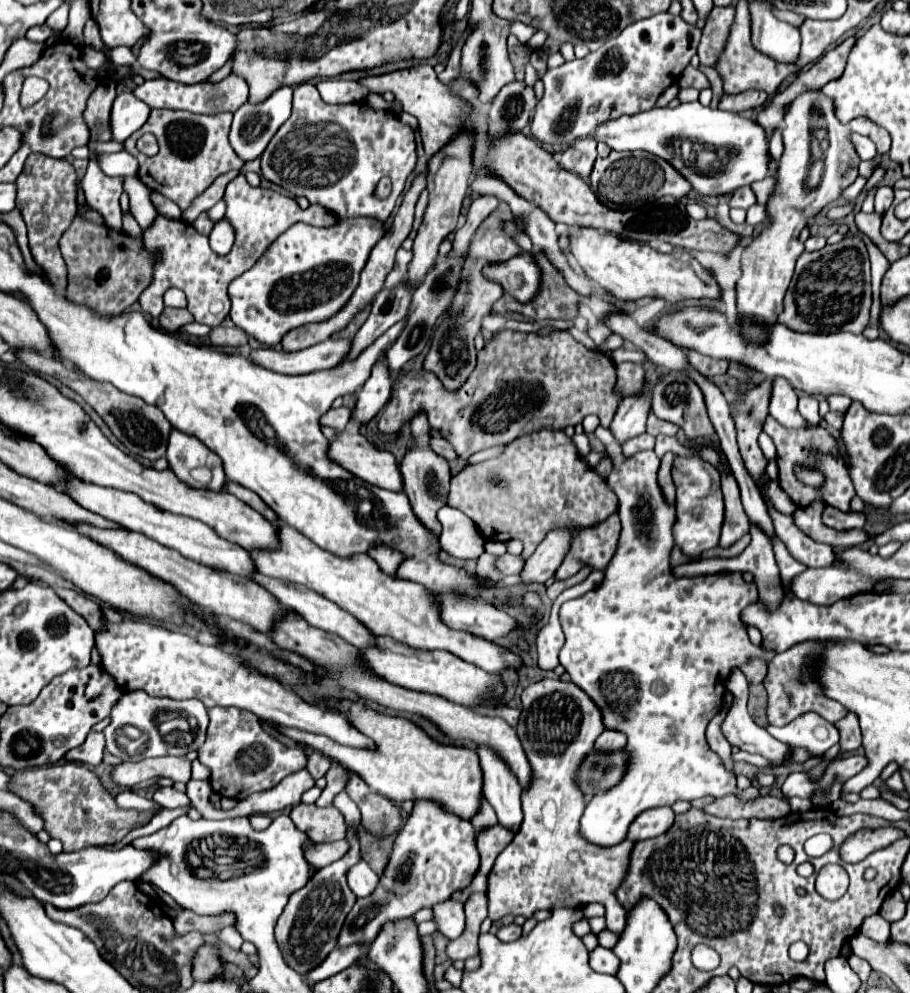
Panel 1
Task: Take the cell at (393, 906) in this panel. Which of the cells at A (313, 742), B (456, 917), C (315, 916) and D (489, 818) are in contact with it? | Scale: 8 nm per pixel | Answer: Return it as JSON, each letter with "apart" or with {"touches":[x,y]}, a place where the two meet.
{"A":{"touches":[444,807]},"B":{"touches":[440,901]},"C":{"touches":[344,921]},"D":{"touches":[473,826]}}

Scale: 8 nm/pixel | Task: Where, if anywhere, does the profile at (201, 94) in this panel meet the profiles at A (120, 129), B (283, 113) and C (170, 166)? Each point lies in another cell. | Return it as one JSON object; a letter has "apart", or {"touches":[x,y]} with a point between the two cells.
{"A":{"touches":[135,95]},"B":{"touches":[240,106]},"C":{"touches":[193,111]}}

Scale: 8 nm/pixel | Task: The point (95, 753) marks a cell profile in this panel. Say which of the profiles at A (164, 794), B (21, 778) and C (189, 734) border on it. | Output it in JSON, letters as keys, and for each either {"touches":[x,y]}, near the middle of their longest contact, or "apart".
{"A":"apart","B":{"touches":[78,763]},"C":{"touches":[104,740]}}

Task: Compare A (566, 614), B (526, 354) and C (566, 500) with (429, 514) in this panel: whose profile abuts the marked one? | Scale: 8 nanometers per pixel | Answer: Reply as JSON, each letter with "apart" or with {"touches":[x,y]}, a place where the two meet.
{"A":"apart","B":{"touches":[426,421]},"C":{"touches":[448,489]}}

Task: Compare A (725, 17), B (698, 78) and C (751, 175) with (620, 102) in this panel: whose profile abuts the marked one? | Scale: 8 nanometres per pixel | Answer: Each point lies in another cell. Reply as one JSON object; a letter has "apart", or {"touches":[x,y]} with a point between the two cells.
{"A":{"touches":[699,41]},"B":{"touches":[682,72]},"C":{"touches":[623,115]}}

